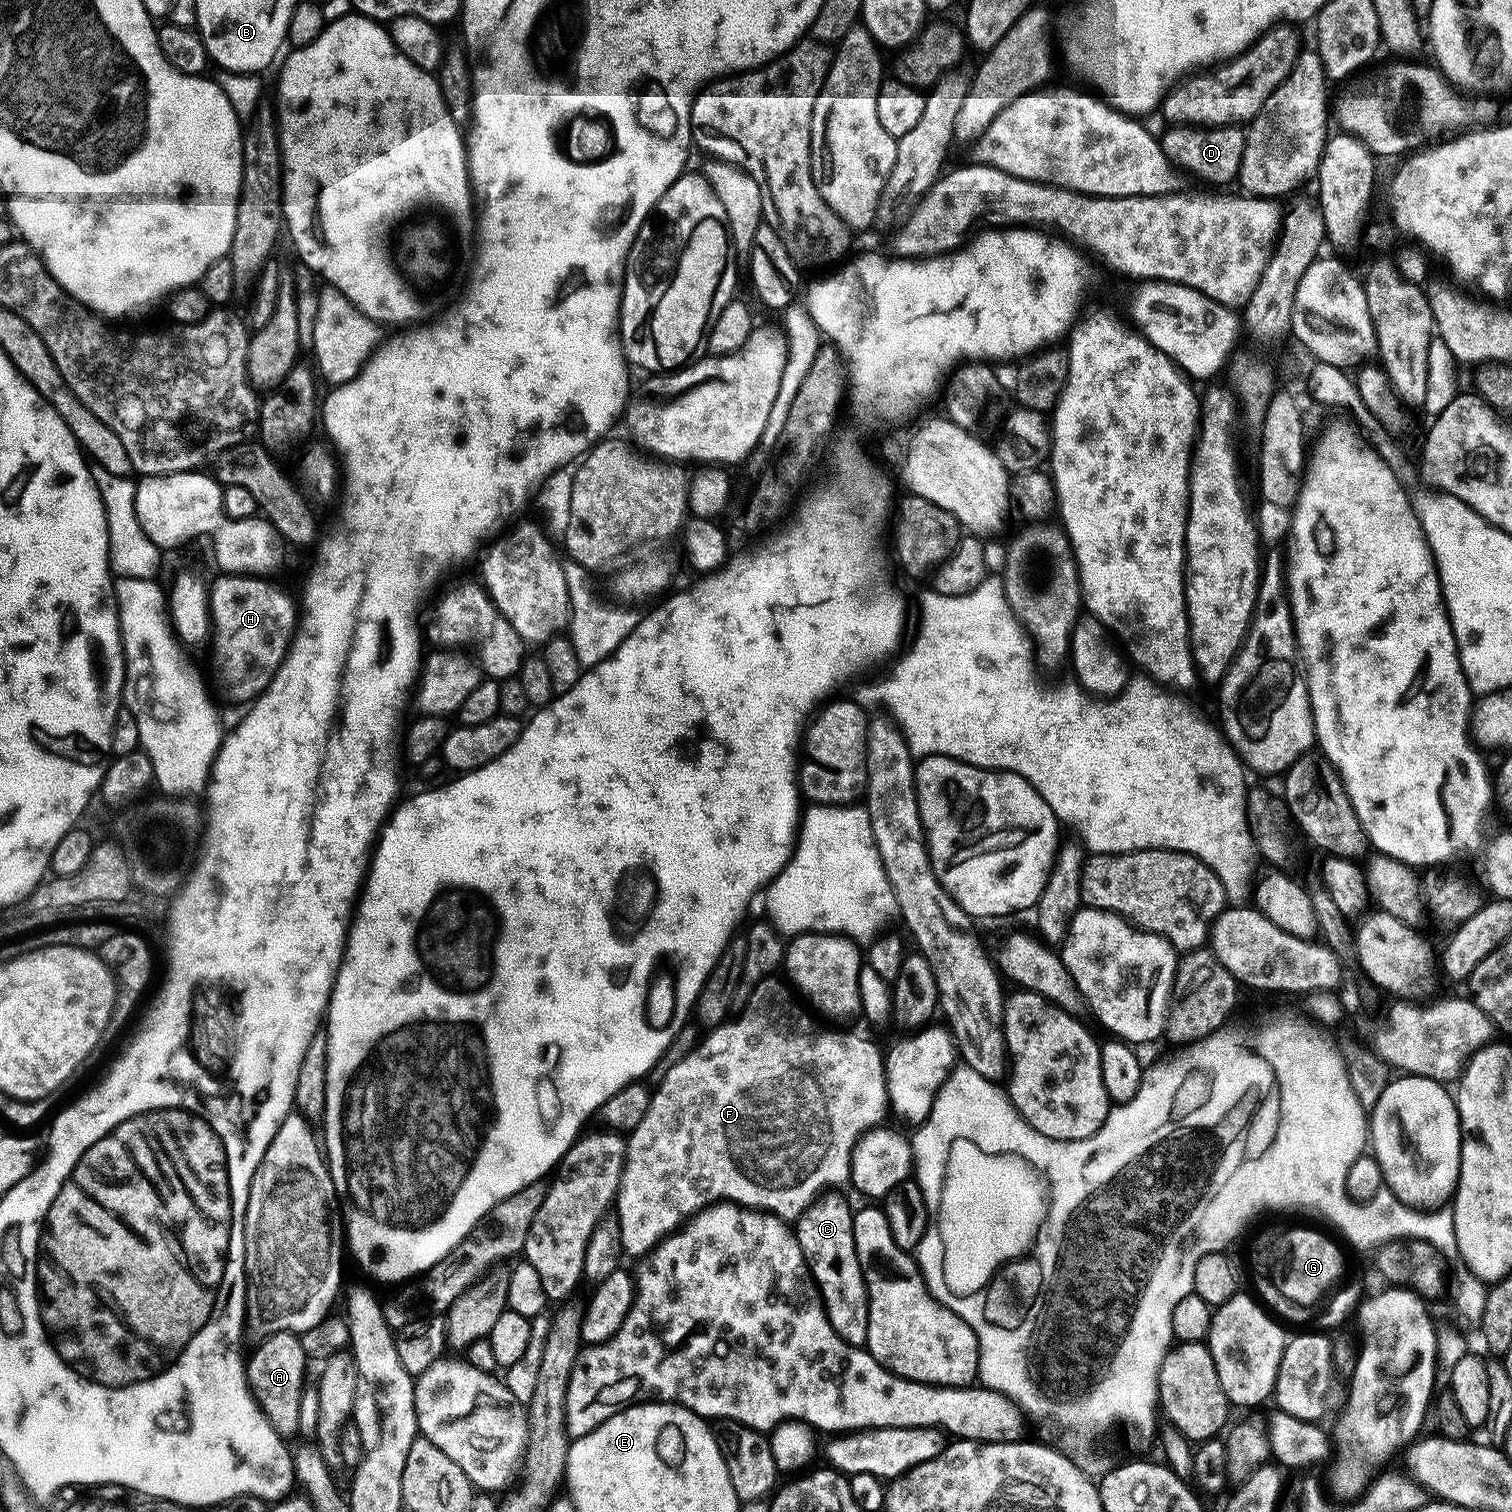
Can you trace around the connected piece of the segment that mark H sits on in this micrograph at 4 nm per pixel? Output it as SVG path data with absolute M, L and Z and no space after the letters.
M224 574L219 577L221 580L212 588L212 604L210 600L210 640L212 636L212 668L216 671L216 684L220 687L220 692L228 700L233 700L236 704L247 705L256 699L263 692L265 686L274 678L274 674L280 669L280 663L284 660L284 653L288 650L290 643L290 633L295 629L298 623L298 612L288 601L287 596L280 588L275 588L271 584L271 579L257 578L251 574Z

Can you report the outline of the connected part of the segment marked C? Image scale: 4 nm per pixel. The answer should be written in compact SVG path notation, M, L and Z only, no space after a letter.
M828 1190L817 1195L812 1205L805 1208L800 1219L795 1221L794 1231L804 1262L824 1302L830 1326L847 1344L864 1346L868 1343L868 1287L864 1285L864 1275L854 1246L854 1208L848 1205L846 1197L838 1193Z

